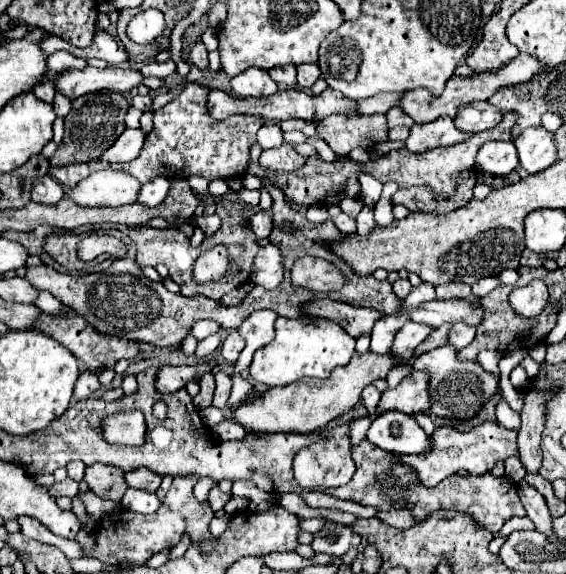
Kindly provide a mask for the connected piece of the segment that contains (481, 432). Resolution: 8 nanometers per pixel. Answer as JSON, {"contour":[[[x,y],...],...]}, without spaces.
{"contour":[[[484,421],[482,425],[470,429],[470,431],[458,431],[454,427],[438,427],[432,433],[432,453],[422,453],[422,455],[400,455],[400,463],[410,465],[416,469],[420,481],[426,487],[434,487],[438,485],[442,479],[446,479],[452,473],[458,473],[460,469],[468,471],[468,475],[484,475],[490,473],[490,469],[494,467],[494,463],[498,461],[506,461],[508,457],[516,455],[516,437],[518,431],[516,429],[506,429],[500,423],[494,421]]]}

